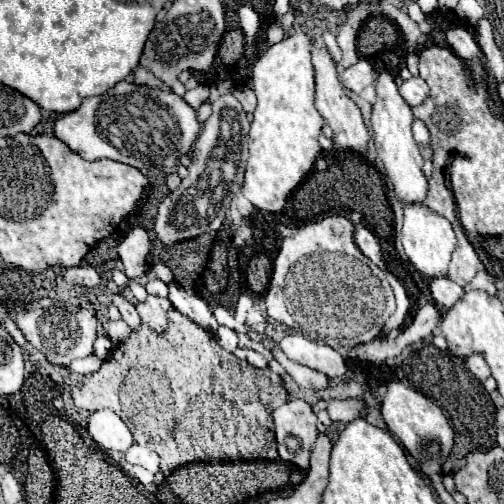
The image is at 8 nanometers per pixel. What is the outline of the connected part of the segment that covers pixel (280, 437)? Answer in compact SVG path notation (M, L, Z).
M290 400L272 412L272 420L280 458L306 470L318 436L312 406L304 400Z

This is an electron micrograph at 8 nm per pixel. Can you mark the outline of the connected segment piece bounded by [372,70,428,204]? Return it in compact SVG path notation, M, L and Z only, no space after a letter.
M380 72L380 78L378 78L378 84L376 84L376 94L378 94L378 100L372 108L372 130L374 130L374 146L376 146L376 152L380 156L380 160L384 162L384 168L386 168L386 174L388 174L388 180L394 184L394 192L396 192L396 198L404 204L418 204L418 202L424 202L426 200L426 194L428 194L428 180L422 172L422 164L424 164L424 158L420 154L420 146L416 144L414 136L412 136L412 120L414 120L414 114L412 114L412 108L402 100L400 92L398 92L398 86L394 82L394 76L390 72Z

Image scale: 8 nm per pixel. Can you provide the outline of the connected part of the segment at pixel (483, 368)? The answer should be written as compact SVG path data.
M474 354L474 356L466 358L466 366L478 380L486 380L490 376L490 368L488 368L486 360L480 354Z

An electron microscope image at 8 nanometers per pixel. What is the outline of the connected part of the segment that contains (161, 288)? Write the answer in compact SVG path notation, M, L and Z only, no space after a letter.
M150 280L146 284L146 292L152 296L168 296L168 286L162 280Z

